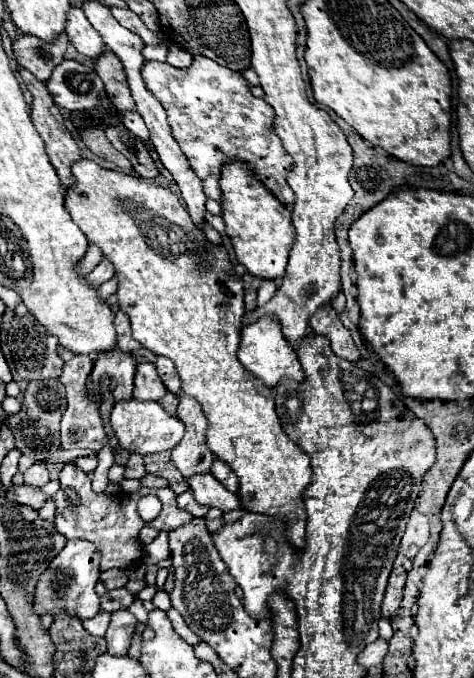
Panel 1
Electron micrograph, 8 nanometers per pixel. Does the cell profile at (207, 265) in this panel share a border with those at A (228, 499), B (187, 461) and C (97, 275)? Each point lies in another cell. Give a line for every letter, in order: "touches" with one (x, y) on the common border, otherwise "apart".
A: touches (239, 499)
B: touches (206, 420)
C: touches (112, 264)

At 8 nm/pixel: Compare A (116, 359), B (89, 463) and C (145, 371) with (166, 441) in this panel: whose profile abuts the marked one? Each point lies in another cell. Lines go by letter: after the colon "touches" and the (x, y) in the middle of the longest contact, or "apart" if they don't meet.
A: touches (123, 401)
B: apart
C: touches (145, 400)

